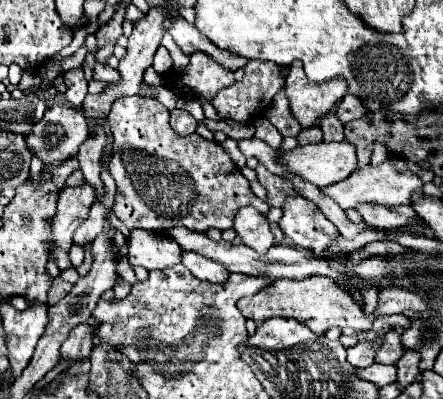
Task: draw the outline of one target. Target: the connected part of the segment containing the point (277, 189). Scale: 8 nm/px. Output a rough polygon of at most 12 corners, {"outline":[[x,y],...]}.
{"outline":[[255,168],[267,190],[267,204],[281,206],[287,196],[299,196],[291,182]]}

